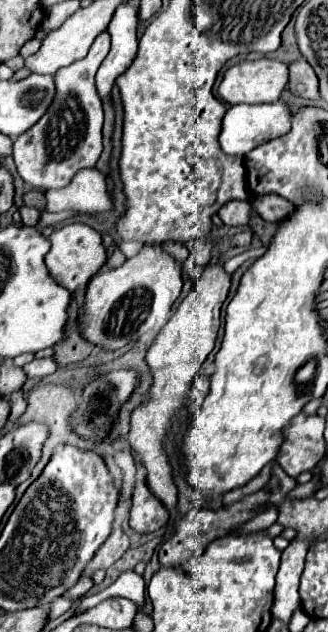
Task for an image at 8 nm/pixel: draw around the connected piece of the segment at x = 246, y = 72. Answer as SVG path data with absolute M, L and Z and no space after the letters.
M275 59L243 61L225 71L219 97L229 103L271 103L287 85L287 65Z

